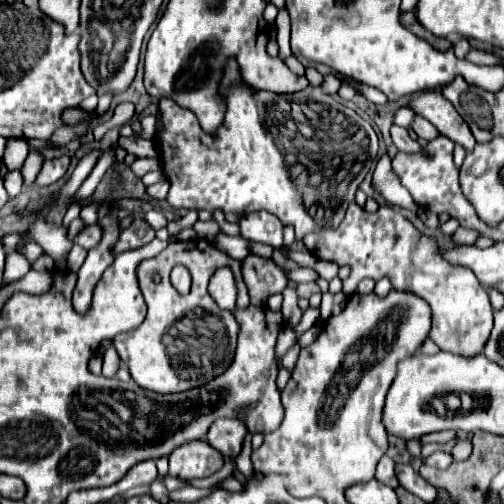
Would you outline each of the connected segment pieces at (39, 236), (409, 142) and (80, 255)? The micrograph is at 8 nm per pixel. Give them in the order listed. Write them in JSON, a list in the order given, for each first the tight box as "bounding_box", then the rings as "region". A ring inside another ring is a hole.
[{"bounding_box":[28,212,72,260],"region":[[[44,212],[38,214],[38,216],[40,218],[32,224],[28,238],[36,240],[44,248],[44,252],[50,254],[54,260],[64,258],[70,252],[70,248],[72,248],[72,242],[66,238],[66,228],[64,226],[46,224],[44,222]]]},{"bounding_box":[392,124,420,154],"region":[[[392,124],[392,142],[400,152],[406,152],[406,154],[416,154],[420,150],[420,144],[410,138],[410,132],[396,124]]]},{"bounding_box":[68,246,86,272],"region":[[[74,246],[72,252],[68,254],[68,270],[70,272],[78,272],[84,260],[86,260],[86,250],[80,248],[80,246]]]}]

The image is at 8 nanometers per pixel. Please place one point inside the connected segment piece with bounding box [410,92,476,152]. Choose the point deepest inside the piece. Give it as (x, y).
(433, 106)

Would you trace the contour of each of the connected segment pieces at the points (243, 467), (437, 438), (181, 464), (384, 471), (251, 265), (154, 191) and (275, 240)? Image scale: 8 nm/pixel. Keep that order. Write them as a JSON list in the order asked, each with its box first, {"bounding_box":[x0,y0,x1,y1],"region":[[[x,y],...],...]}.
[{"bounding_box":[234,433,253,479],"region":[[[247,433],[242,447],[242,452],[234,458],[237,469],[248,479],[250,479],[253,474],[253,465],[250,458],[252,454],[251,440],[252,435]]]},{"bounding_box":[420,430,456,444],"region":[[[454,430],[434,432],[434,434],[426,434],[426,436],[422,436],[422,438],[420,438],[420,442],[422,442],[422,444],[426,444],[426,442],[446,442],[446,440],[454,438],[454,436],[456,436],[456,432],[454,432]]]},{"bounding_box":[168,438,222,480],"region":[[[204,438],[182,444],[168,456],[168,475],[182,480],[206,478],[222,468],[222,456]]]},{"bounding_box":[375,455,398,488],"region":[[[384,455],[376,466],[375,478],[380,480],[382,484],[388,484],[388,486],[396,488],[398,480],[396,480],[396,474],[394,474],[394,460],[390,460],[390,457]]]},{"bounding_box":[242,254,288,306],"region":[[[254,254],[242,260],[242,276],[250,294],[250,302],[256,306],[264,306],[270,294],[282,292],[288,284],[284,270],[278,268],[272,258],[262,258]]]},{"bounding_box":[146,180,170,200],"region":[[[163,180],[155,185],[147,187],[146,193],[151,198],[157,200],[163,200],[166,198],[169,188],[170,188],[170,183],[166,180]]]},{"bounding_box":[238,212,282,248],"region":[[[254,212],[254,218],[240,218],[238,226],[242,238],[270,244],[272,248],[282,248],[282,224],[270,212]]]}]

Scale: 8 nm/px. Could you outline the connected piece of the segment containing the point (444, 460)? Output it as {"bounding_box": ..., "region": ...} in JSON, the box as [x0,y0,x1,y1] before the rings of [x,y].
{"bounding_box":[422,452,452,468],"region":[[[434,452],[432,456],[428,456],[428,458],[422,460],[422,464],[434,466],[434,468],[446,468],[450,462],[452,462],[452,456],[444,454],[444,452]]]}

